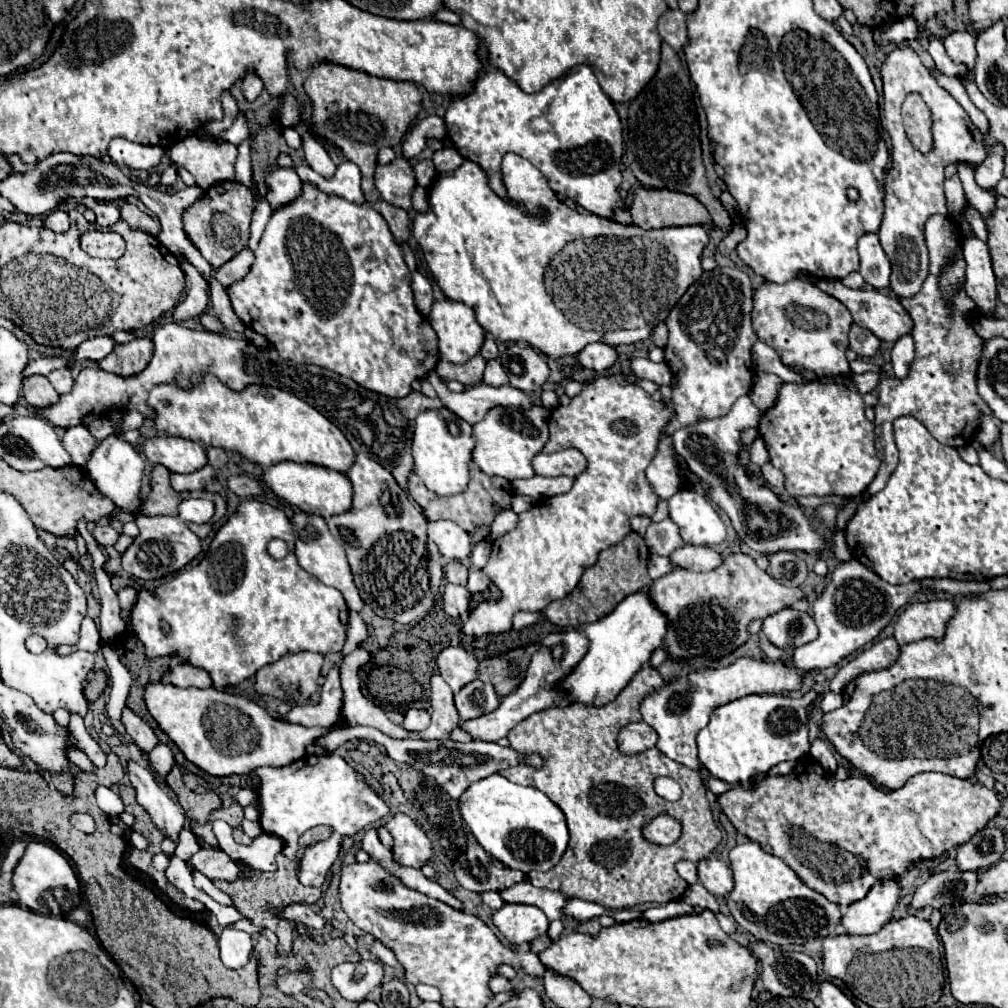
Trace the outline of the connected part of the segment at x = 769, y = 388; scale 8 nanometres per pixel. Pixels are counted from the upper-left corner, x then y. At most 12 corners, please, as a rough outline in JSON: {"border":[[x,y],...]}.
{"border":[[757,374],[751,400],[763,412],[777,402],[783,380],[775,374]]}

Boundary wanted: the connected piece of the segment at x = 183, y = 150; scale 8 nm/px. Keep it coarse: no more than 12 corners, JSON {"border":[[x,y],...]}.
{"border":[[187,136],[173,146],[177,166],[199,188],[234,179],[238,148]]}

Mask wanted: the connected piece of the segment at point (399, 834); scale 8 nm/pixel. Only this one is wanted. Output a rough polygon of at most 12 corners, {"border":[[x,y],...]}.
{"border":[[407,814],[385,824],[397,864],[423,866],[431,840]]}

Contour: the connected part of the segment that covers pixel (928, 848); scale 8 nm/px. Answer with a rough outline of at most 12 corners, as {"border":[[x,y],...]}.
{"border":[[825,770],[719,794],[737,832],[839,906],[963,846],[995,790]]}

